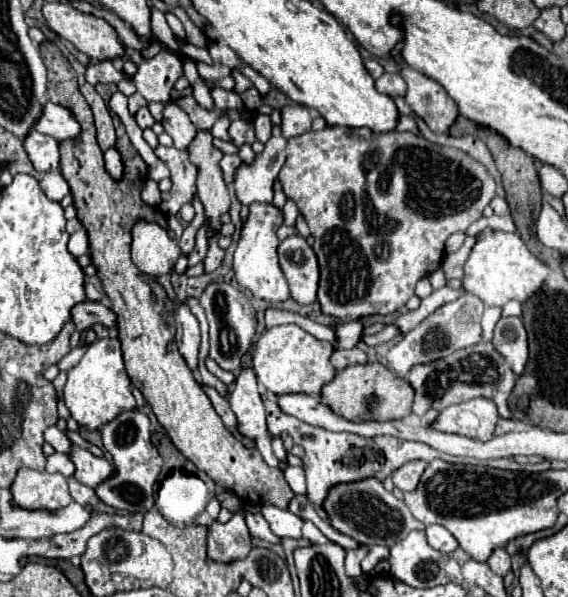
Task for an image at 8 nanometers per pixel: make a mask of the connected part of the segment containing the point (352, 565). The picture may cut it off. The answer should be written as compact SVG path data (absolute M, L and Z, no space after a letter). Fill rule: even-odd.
M360 545L358 549L352 549L352 551L346 551L346 573L356 579L362 575L362 569L360 569L360 561L364 559L364 555L368 553L368 547Z

